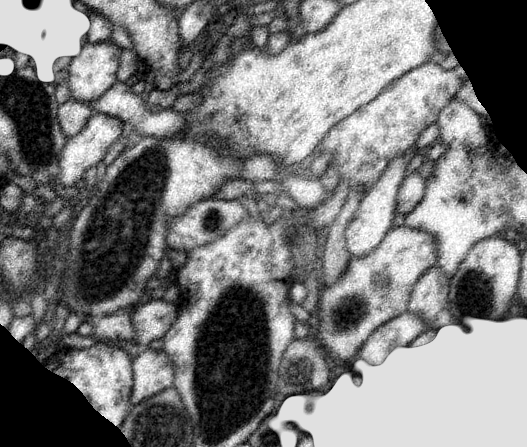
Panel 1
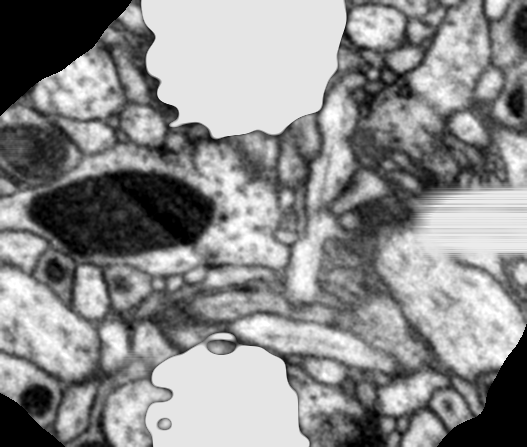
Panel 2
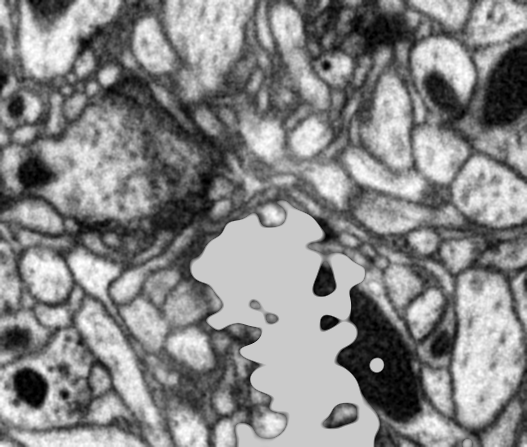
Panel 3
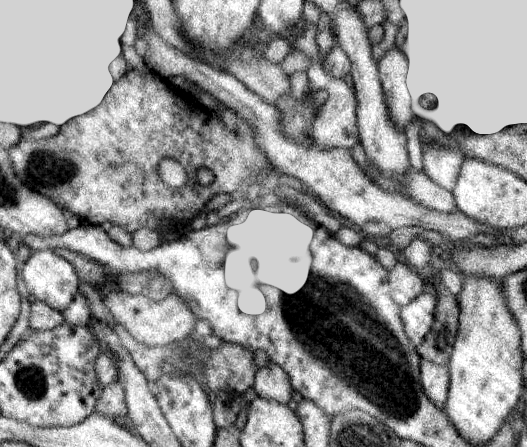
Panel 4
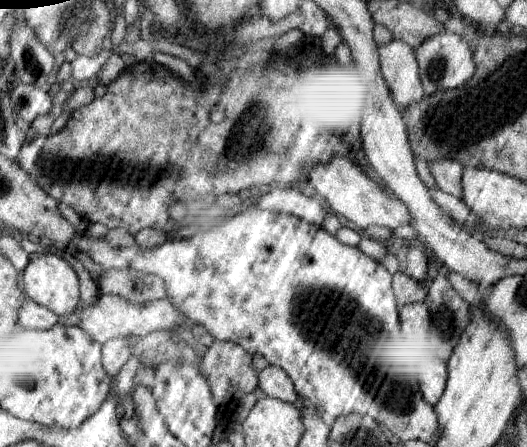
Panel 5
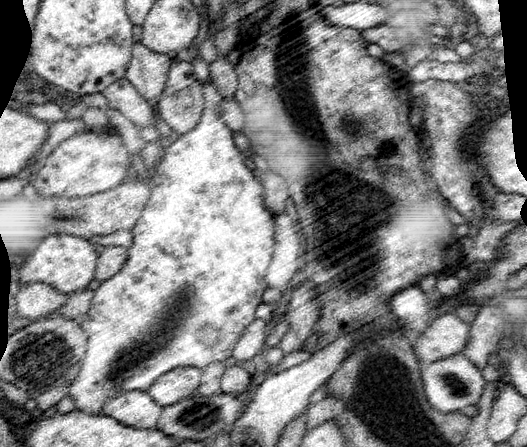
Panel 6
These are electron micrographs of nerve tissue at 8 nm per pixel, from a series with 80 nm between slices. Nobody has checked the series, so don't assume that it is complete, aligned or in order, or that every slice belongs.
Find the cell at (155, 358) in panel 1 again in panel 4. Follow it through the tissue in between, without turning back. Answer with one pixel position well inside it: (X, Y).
(316, 423)

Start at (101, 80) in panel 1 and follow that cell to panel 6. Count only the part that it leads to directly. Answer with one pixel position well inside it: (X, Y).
(171, 26)

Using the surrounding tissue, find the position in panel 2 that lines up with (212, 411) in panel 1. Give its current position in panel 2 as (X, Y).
(70, 203)

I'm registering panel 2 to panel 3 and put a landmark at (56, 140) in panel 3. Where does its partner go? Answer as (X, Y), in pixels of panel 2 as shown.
(462, 121)

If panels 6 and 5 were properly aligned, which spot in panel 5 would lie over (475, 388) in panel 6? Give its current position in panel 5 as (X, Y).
(454, 35)

